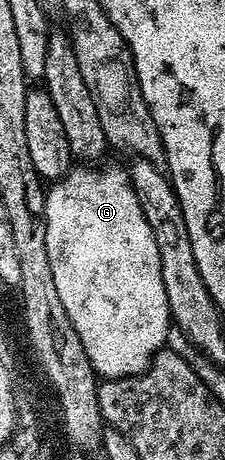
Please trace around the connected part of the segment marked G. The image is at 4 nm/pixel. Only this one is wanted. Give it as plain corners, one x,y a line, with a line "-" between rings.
89,165
75,167
66,170
45,192
47,261
51,261
51,277
55,277
59,301
63,301
71,325
79,333
79,341
83,341
94,372
102,380
140,375
148,369
154,355
166,346
171,330
155,235
143,217
126,170
105,167
102,171
93,171
97,169

